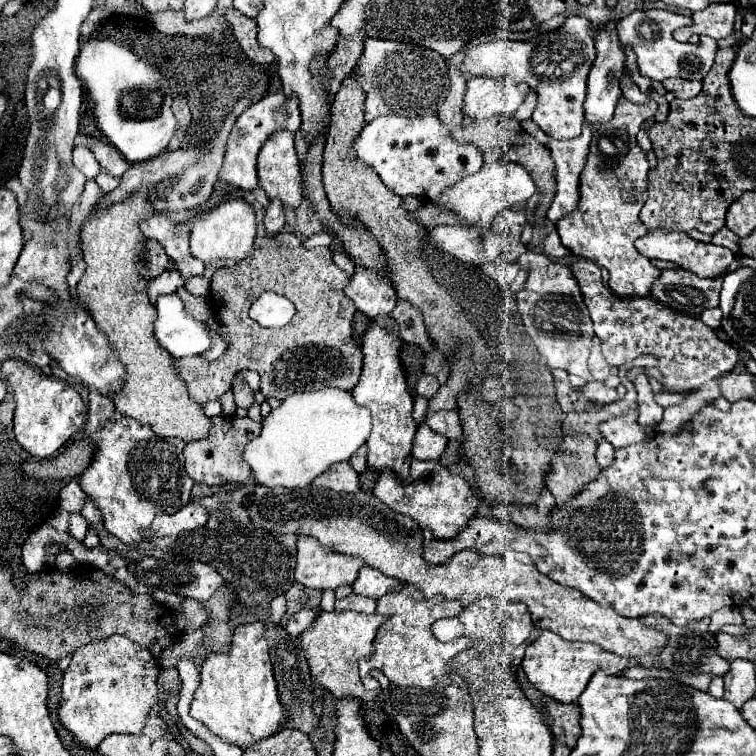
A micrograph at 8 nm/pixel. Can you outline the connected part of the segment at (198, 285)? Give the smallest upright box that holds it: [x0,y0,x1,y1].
[185,276,209,296]

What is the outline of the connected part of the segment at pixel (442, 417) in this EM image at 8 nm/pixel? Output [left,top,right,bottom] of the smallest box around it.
[427,410,463,442]

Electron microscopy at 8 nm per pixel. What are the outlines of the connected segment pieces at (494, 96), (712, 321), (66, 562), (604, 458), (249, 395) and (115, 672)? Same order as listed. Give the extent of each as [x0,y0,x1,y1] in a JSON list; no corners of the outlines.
[[461,78,523,120],[701,307,723,328],[55,550,75,570],[595,440,613,468],[233,380,253,408],[59,634,159,750]]

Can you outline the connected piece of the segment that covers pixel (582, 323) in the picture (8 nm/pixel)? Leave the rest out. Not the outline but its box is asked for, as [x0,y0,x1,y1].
[517,250,595,382]

